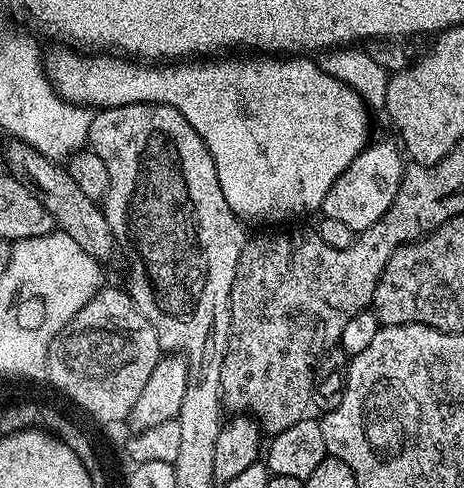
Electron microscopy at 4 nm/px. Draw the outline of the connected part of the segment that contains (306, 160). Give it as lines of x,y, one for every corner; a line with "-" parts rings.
59,50
52,56
51,62
46,63
45,69
51,79
52,86
66,102
75,102
79,106
88,108
106,108
108,106
124,106
125,104
137,104
138,102
160,102
166,106
177,108
189,124
193,124
193,132
205,140
205,148
209,148
209,156
213,156
213,164
217,168
217,180
221,184
221,192
229,208
244,223
250,222
283,222
287,217
299,218
302,214
311,214
322,207
329,188
353,164
353,160
369,145
367,138
367,114
365,105
358,92
348,87
339,79
327,75
321,70
315,60
307,56
247,56
251,58
231,58
235,56
223,56
218,60
179,60
174,64
144,64
139,60
119,60
123,62
110,62
110,57
95,56
99,58
78,58
75,54
66,54

